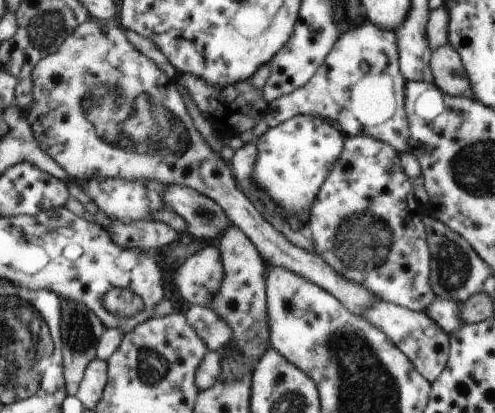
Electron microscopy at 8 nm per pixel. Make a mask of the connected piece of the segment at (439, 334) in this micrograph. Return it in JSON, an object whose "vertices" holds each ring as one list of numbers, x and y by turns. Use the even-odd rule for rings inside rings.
{"vertices":[[376,300,361,316,368,320,372,326,380,328,388,338,410,359,416,370,428,381,433,381,442,374,448,362,450,350,449,335,440,329,438,324,423,312,414,312,409,308]]}

